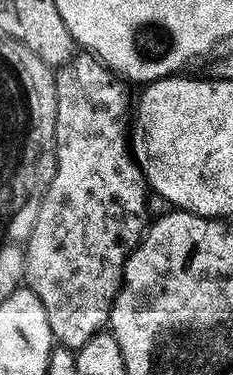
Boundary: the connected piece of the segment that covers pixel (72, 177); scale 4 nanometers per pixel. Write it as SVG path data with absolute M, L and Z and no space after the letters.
M80 53L56 71L56 88L56 176L40 200L34 233L30 233L24 247L24 283L42 301L50 317L53 340L79 349L109 326L112 306L124 281L124 263L144 238L150 223L150 188L130 150L129 84L95 55Z

